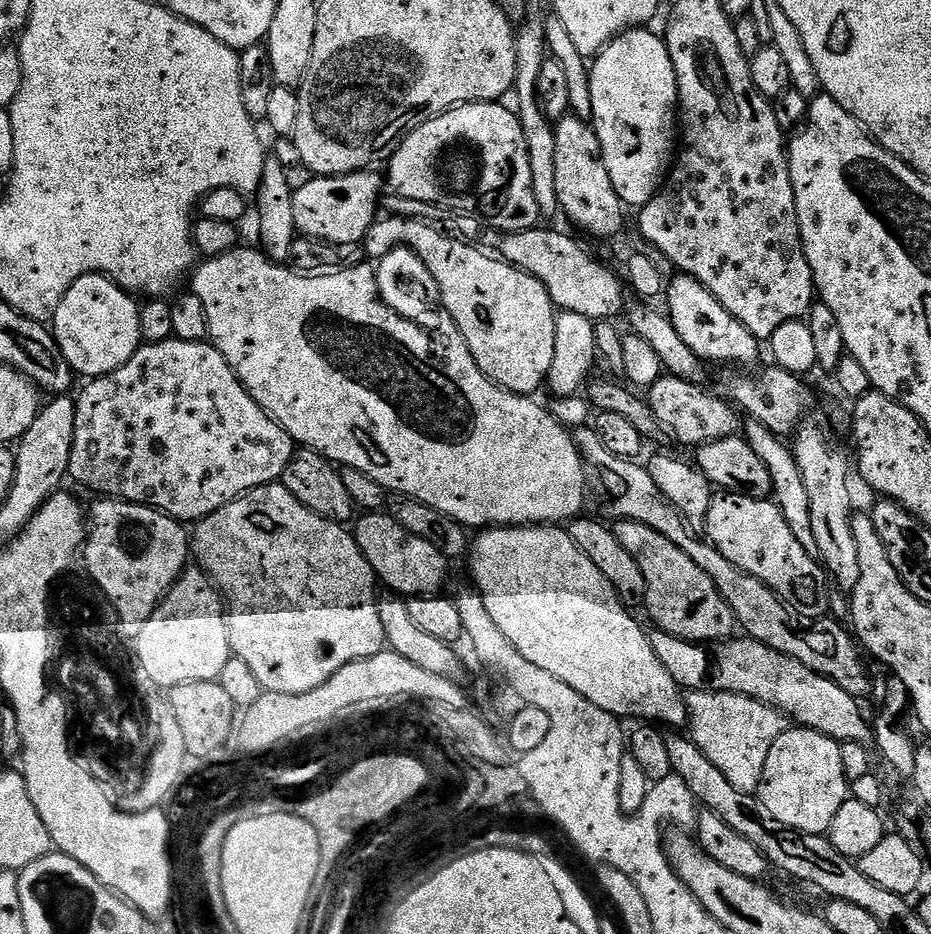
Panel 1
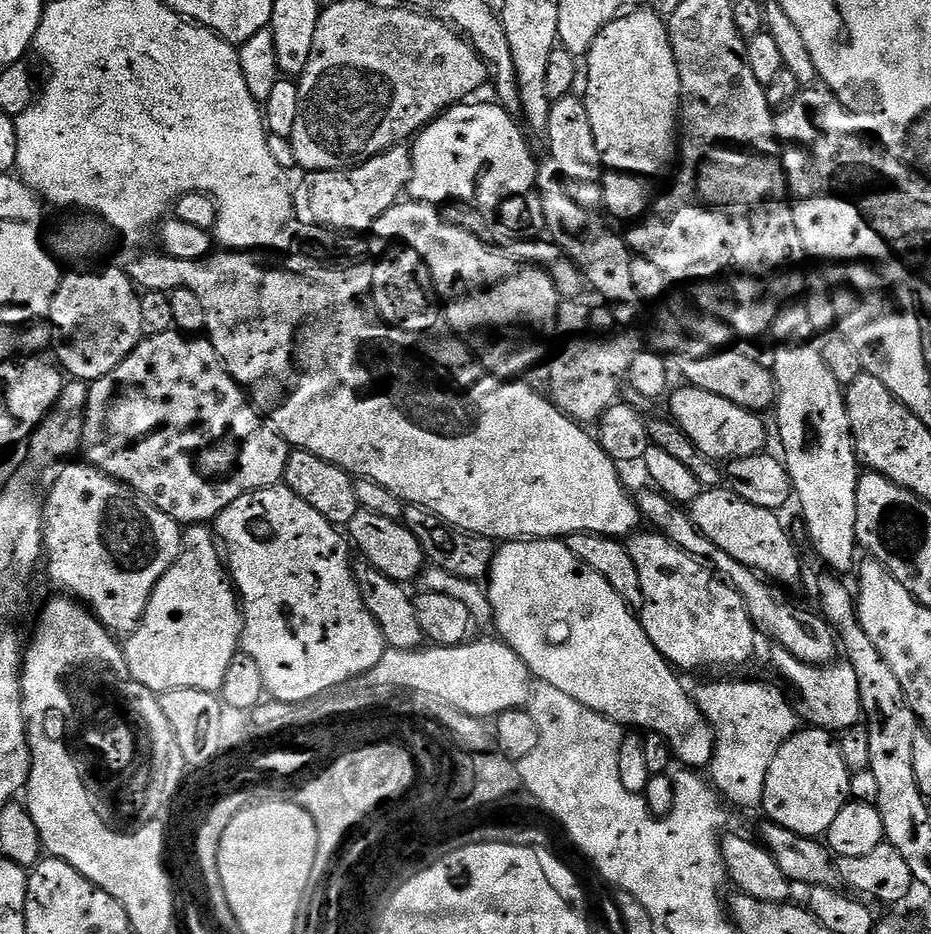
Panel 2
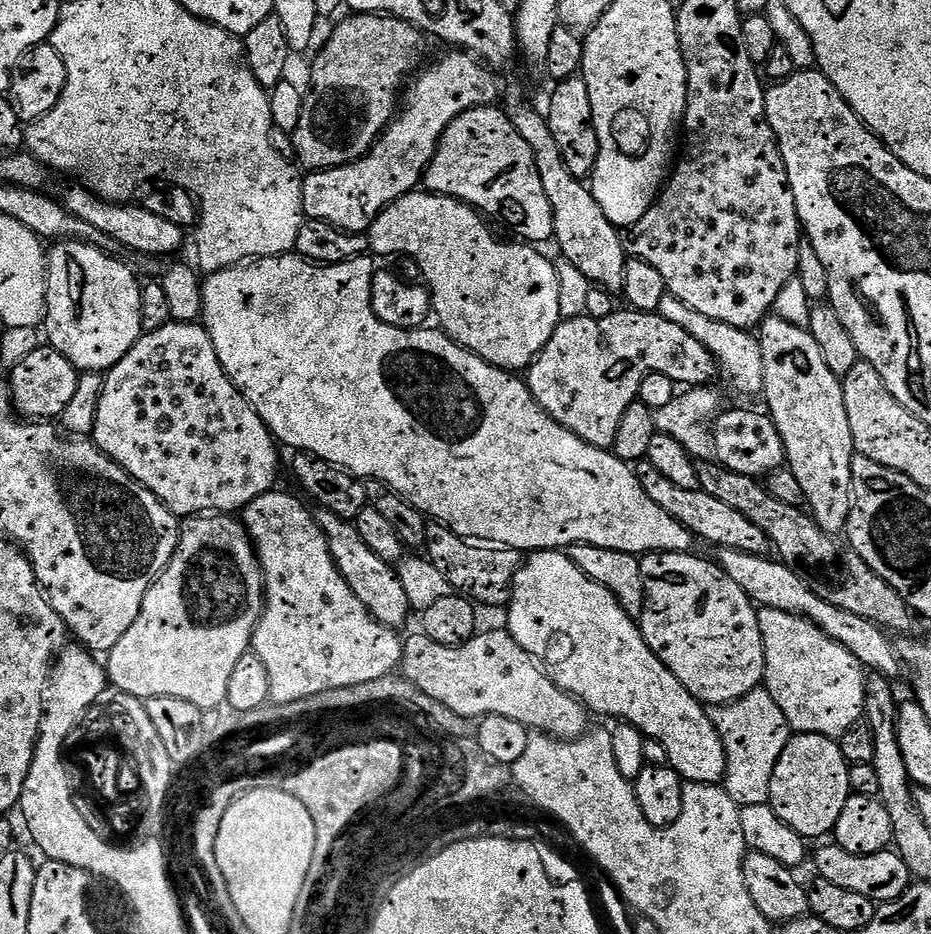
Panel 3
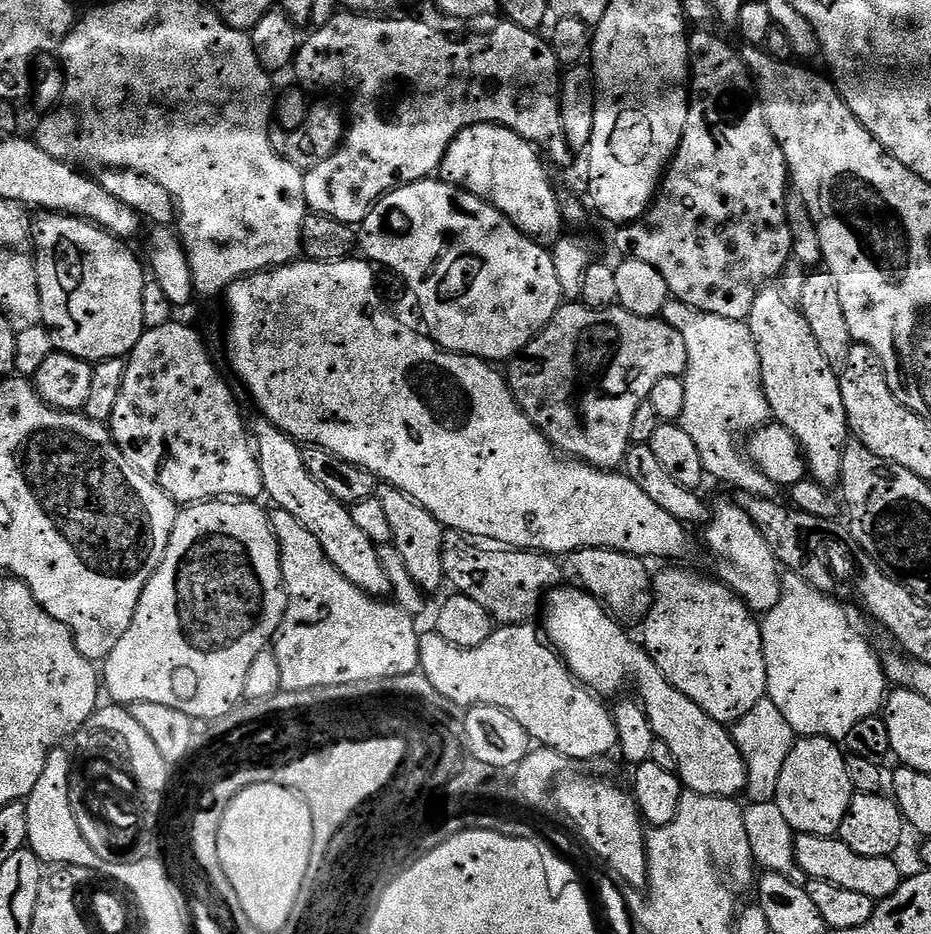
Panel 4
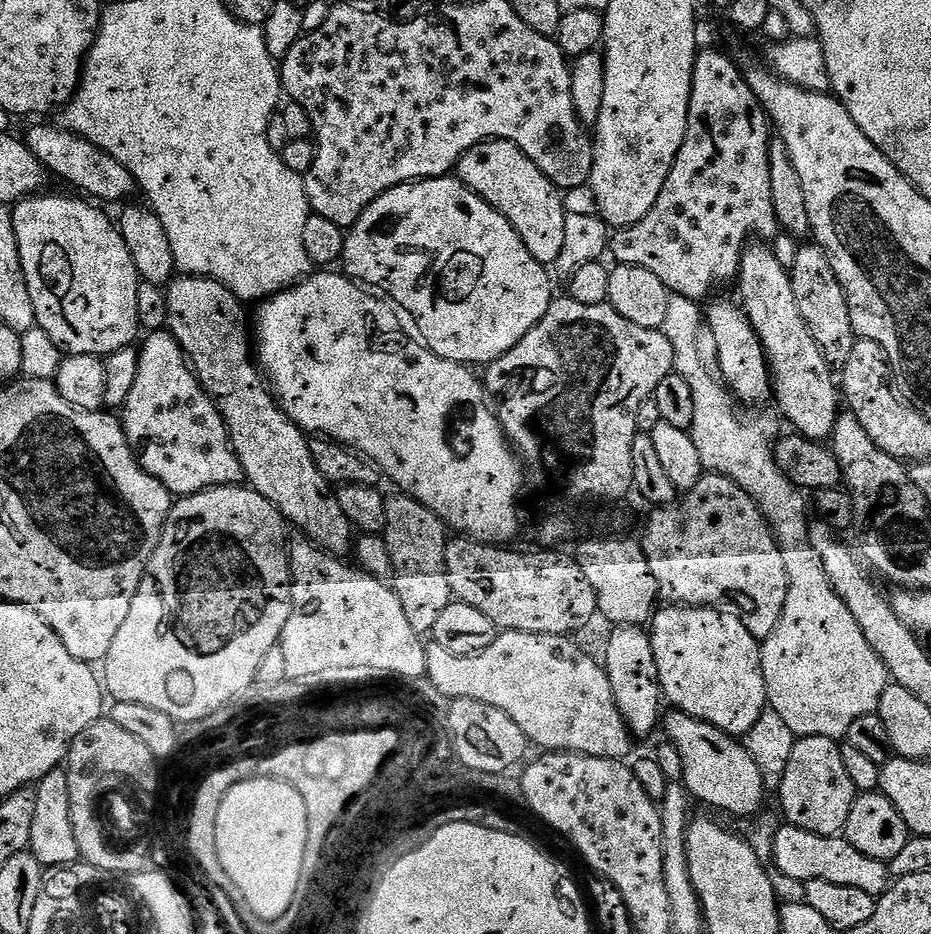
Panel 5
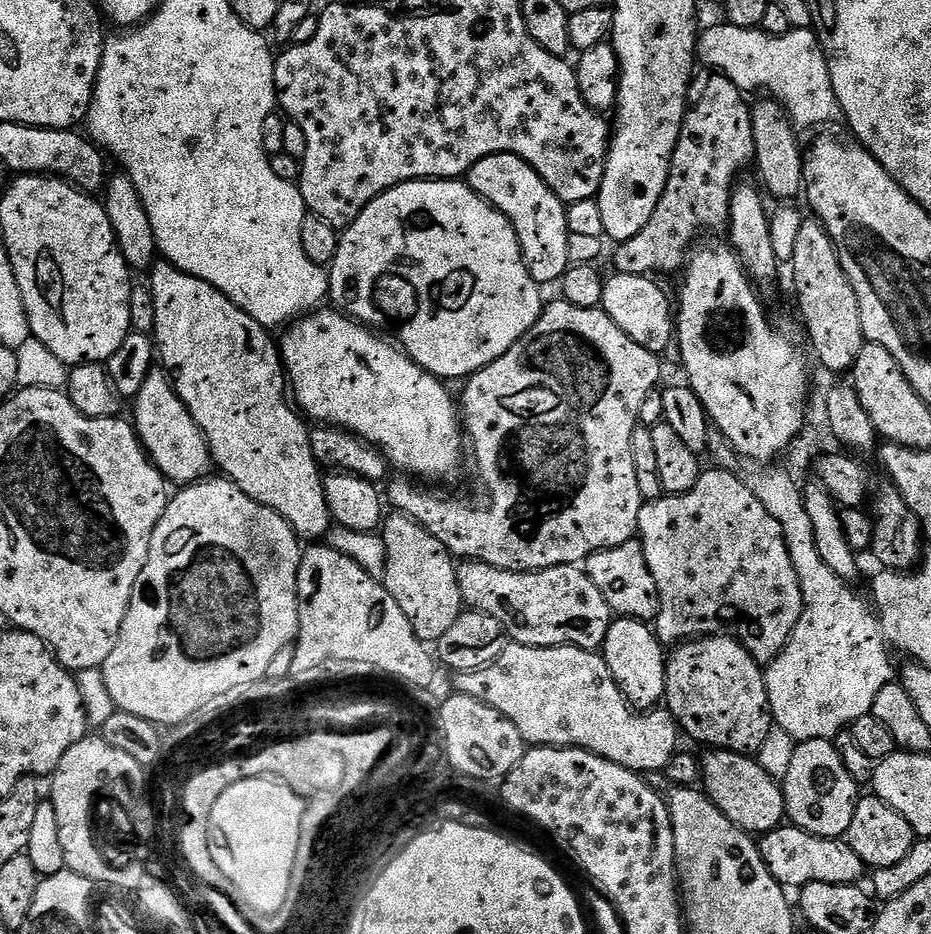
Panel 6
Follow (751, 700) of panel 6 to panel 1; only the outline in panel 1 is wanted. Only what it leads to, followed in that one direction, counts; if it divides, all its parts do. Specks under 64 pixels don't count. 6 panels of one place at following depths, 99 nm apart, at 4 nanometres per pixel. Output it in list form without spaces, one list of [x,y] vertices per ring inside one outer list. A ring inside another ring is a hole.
[[[616,520],[611,525],[612,532],[622,542],[622,546],[638,562],[642,578],[646,578],[646,598],[643,607],[648,608],[655,627],[661,632],[669,632],[682,640],[691,640],[701,644],[724,642],[737,631],[738,625],[730,606],[718,594],[714,582],[674,542],[662,538],[658,530],[642,526],[642,522]]]

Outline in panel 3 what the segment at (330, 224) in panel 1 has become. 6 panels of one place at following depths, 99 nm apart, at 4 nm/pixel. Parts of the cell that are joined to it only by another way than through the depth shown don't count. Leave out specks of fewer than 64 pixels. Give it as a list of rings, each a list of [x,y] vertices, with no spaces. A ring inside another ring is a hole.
[[[448,50],[437,64],[430,64],[407,85],[392,123],[372,145],[368,155],[341,168],[309,171],[303,177],[307,219],[333,224],[342,232],[367,233],[380,211],[421,183],[450,122],[466,110],[492,106],[501,99],[502,84],[496,81],[497,73],[463,50]]]

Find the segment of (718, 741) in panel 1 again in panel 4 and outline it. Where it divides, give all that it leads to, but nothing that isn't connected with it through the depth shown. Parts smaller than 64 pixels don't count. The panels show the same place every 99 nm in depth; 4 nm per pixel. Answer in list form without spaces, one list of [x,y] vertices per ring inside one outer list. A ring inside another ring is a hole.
[[[767,698],[760,700],[750,714],[742,714],[742,718],[731,725],[730,731],[738,750],[744,759],[748,786],[747,799],[754,803],[770,803],[775,801],[778,790],[778,778],[782,774],[782,766],[786,758],[790,758],[790,750],[794,743],[794,733],[790,722],[782,718],[778,706]]]

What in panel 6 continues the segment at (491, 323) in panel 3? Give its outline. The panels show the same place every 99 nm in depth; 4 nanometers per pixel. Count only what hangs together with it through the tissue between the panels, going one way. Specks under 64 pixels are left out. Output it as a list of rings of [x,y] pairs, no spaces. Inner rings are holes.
[[[460,178],[411,180],[406,184],[394,186],[390,191],[371,200],[362,210],[362,214],[358,214],[354,223],[349,228],[343,229],[338,254],[330,265],[328,290],[331,303],[339,311],[351,316],[353,320],[360,321],[365,326],[380,330],[387,320],[393,320],[397,330],[400,331],[399,347],[408,353],[408,357],[415,364],[422,366],[427,372],[440,377],[445,382],[460,379],[463,381],[465,378],[473,376],[478,370],[490,366],[490,362],[502,358],[502,354],[506,354],[506,350],[510,350],[510,346],[514,346],[514,342],[518,342],[518,338],[522,338],[534,326],[534,322],[538,322],[540,313],[546,307],[546,300],[540,297],[541,287],[534,282],[534,278],[526,266],[516,231],[512,229],[511,222]]]

